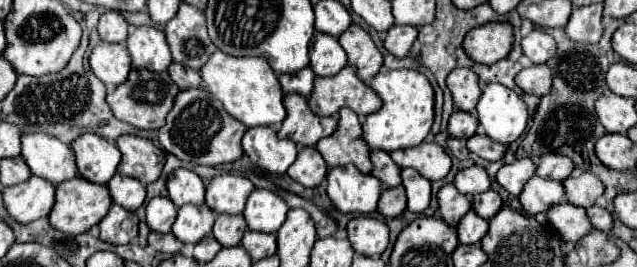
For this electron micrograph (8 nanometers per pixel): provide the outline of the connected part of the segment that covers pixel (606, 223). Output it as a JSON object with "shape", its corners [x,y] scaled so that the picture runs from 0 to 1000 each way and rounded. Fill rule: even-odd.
{"shape":[[[928,772],[928,779],[922,779],[922,801],[925,801],[925,824],[928,824],[931,854],[947,861],[947,869],[956,869],[962,854],[962,809],[950,779]]]}

